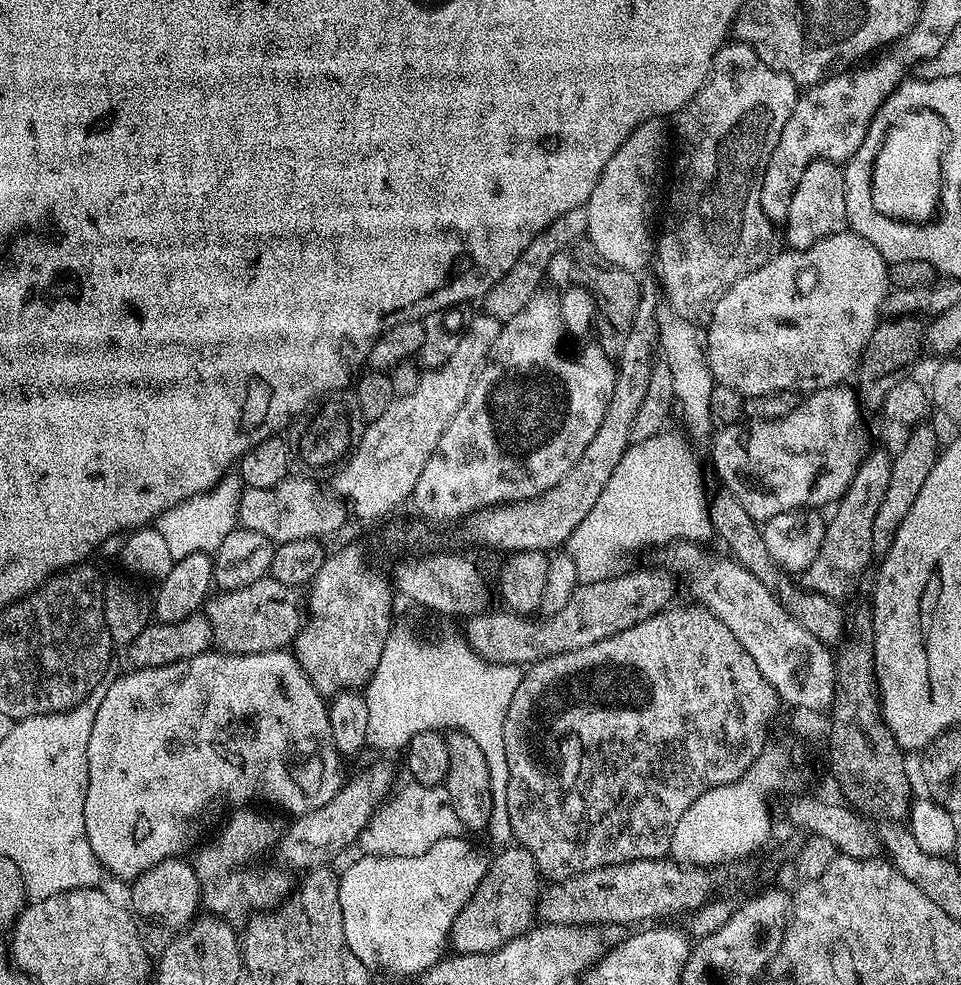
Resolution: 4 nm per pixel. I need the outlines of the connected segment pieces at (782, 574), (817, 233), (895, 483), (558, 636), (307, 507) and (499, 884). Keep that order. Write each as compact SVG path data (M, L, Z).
M720 490L716 497L713 495L709 499L708 517L712 523L715 539L720 539L728 547L727 555L731 559L737 560L746 570L750 570L750 574L754 574L754 578L758 578L758 582L762 582L762 586L766 586L766 590L773 592L779 604L790 614L790 618L797 620L810 634L814 634L814 638L818 638L818 642L823 644L836 646L845 639L846 612L844 616L843 610L836 605L839 603L833 597L809 592L797 581L796 585L792 581L795 579L789 573L768 559L761 525L753 520L750 514L746 514L742 502L738 502L738 498L734 498L732 492Z
M828 160L810 162L810 166L802 170L802 178L794 190L794 198L790 198L790 214L782 228L787 247L801 252L847 228L846 194L841 165L831 164Z
M921 422L911 429L912 437L904 444L904 449L898 451L892 457L892 469L890 470L890 483L886 485L886 494L882 503L878 505L878 514L874 514L874 538L872 539L872 555L882 558L890 550L894 542L894 534L898 534L898 526L902 526L902 518L910 514L910 506L918 502L918 494L922 485L926 483L926 477L930 470L934 470L934 462L941 454L942 439L928 422Z
M663 567L642 568L638 572L622 572L607 576L605 580L598 582L577 584L566 606L562 606L558 614L541 619L542 622L537 628L531 624L533 622L531 619L515 616L507 610L499 610L500 612L485 610L479 615L467 617L463 621L463 639L467 640L481 658L490 661L491 664L528 666L537 658L562 654L570 650L582 650L582 646L592 646L594 642L600 642L602 638L610 638L622 630L630 630L630 626L638 626L638 622L646 622L646 618L664 611L675 601L672 599L676 596L677 577Z
M304 474L296 475L289 475L287 480L278 482L278 486L273 488L245 487L236 511L239 527L255 530L257 534L266 534L266 538L276 544L325 538L331 532L338 531L343 526L344 519L349 519L349 509L339 499L323 500L315 479Z
M508 846L497 852L500 853L491 857L482 882L478 882L474 894L454 918L450 933L453 953L465 956L493 952L533 927L536 901L542 891L542 877L536 871L534 858L519 846Z

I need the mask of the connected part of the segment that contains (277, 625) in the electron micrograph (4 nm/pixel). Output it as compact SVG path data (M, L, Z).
M271 574L238 590L217 591L206 604L213 645L236 658L287 649L306 619L301 597L299 600L296 592L295 587L278 582Z

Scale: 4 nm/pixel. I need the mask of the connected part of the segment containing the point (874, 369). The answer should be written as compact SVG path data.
M894 316L881 319L876 325L874 334L870 334L870 342L860 355L860 363L854 373L854 380L860 383L858 399L865 409L883 409L886 394L898 382L909 375L908 372L916 364L920 356L920 347L926 344L926 324L923 319L915 316Z

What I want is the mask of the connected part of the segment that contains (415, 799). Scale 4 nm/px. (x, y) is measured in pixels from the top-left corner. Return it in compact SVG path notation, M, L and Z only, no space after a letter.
M408 782L408 785L400 793L398 792L377 809L377 812L372 815L372 821L362 830L358 841L361 853L370 856L410 858L418 854L426 854L426 850L430 850L430 846L434 846L434 842L442 838L461 835L460 819L458 814L454 814L445 788L442 786L427 788L425 784Z

